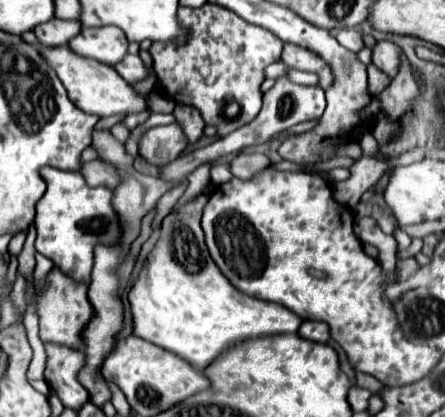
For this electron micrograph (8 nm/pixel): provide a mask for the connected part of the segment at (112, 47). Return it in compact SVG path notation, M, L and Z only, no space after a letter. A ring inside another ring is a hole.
M116 26L102 28L82 28L78 36L74 36L68 46L86 58L96 58L108 66L114 66L128 52L126 34Z

